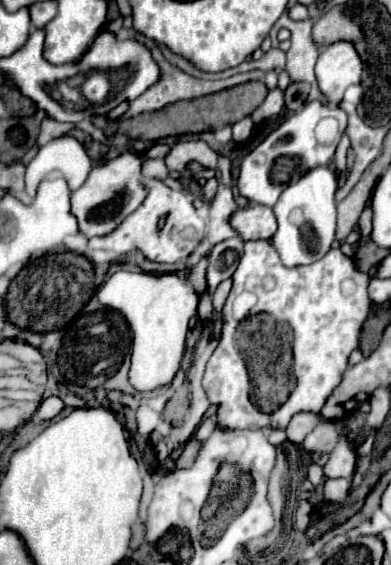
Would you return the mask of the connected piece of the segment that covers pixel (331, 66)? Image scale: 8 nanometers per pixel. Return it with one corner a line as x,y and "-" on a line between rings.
349,42
329,44
325,50
321,50
315,64
315,78
319,90
331,104
339,104
343,100
343,92
351,84
361,82
361,72
361,58

